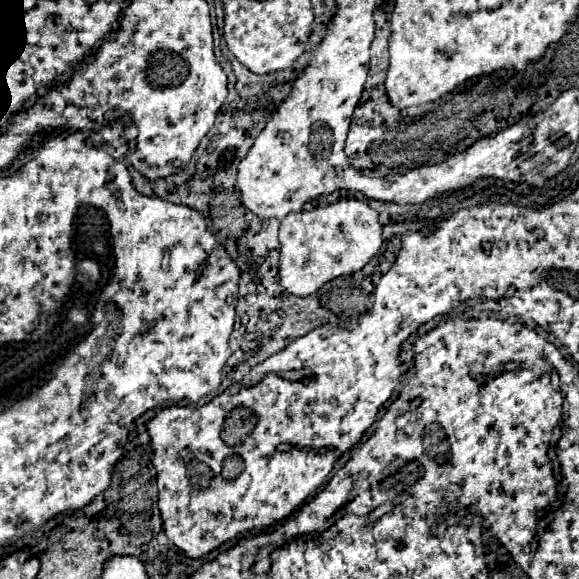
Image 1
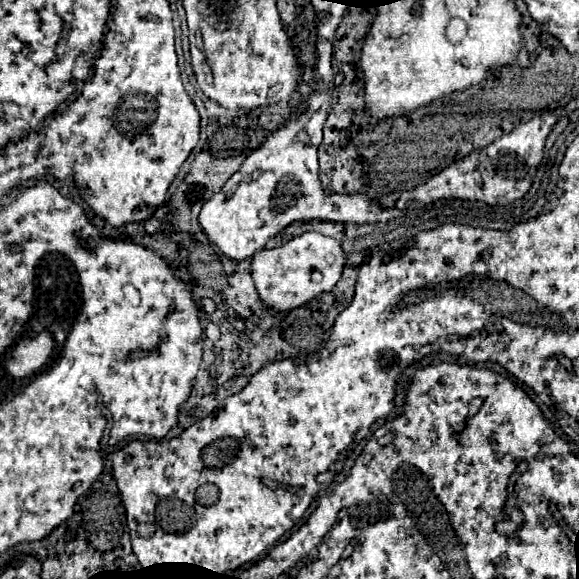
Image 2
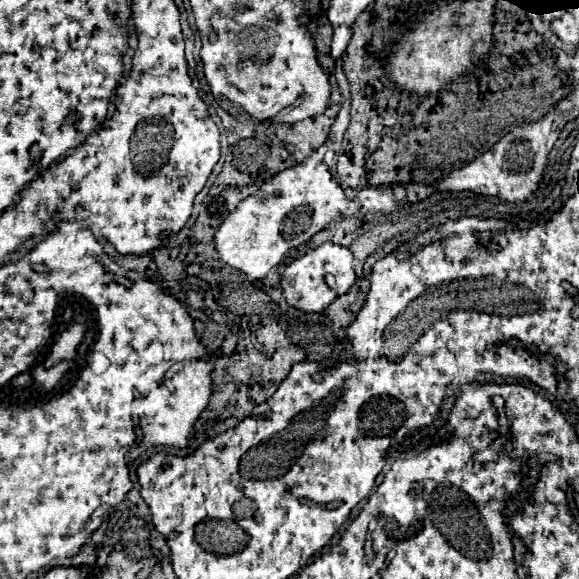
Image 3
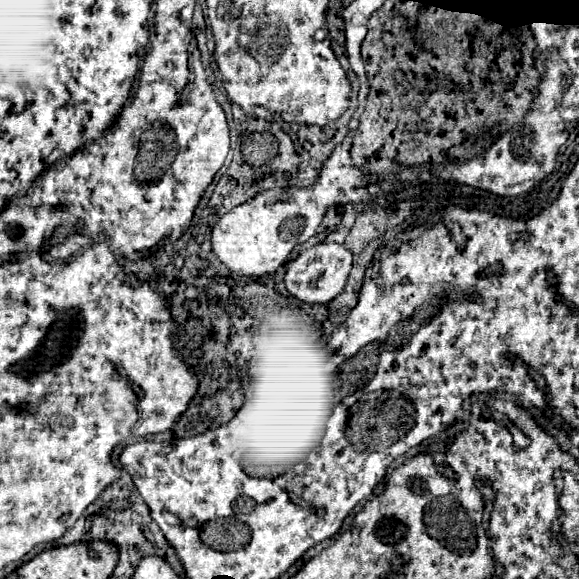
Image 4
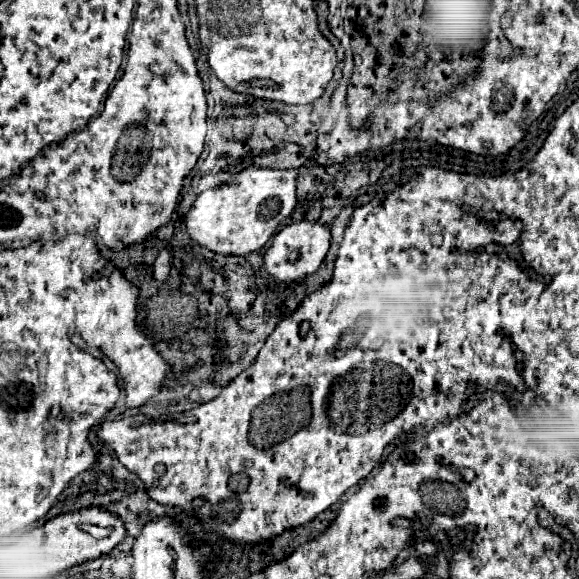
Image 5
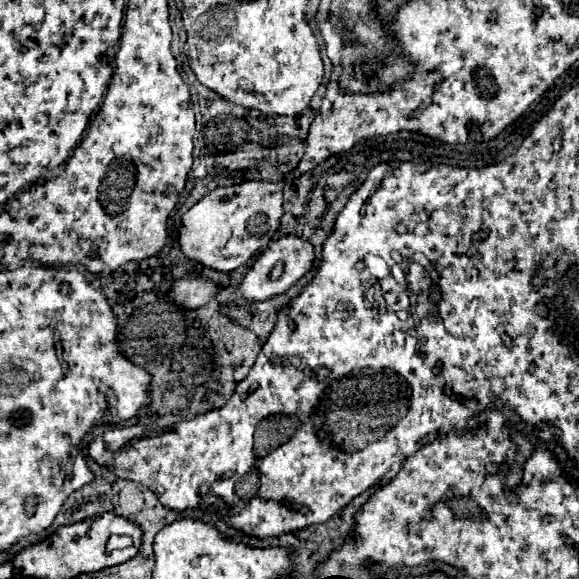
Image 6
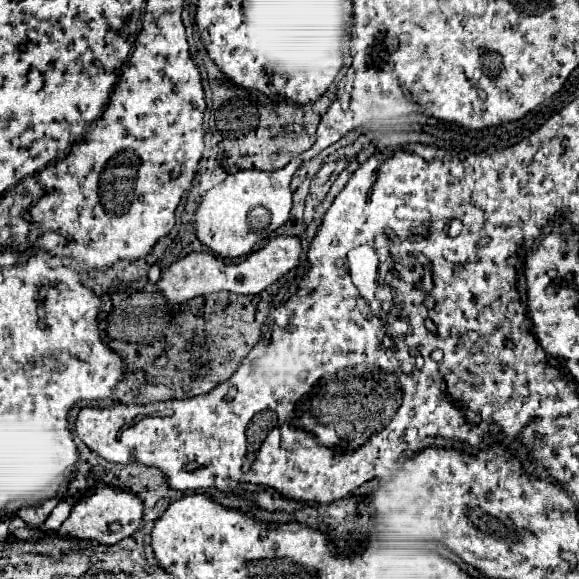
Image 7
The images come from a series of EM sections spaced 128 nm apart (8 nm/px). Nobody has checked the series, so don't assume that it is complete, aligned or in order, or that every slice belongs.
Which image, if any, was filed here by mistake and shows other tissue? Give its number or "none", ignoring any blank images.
none

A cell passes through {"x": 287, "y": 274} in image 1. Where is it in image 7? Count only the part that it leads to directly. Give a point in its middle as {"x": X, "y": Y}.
{"x": 199, "y": 273}

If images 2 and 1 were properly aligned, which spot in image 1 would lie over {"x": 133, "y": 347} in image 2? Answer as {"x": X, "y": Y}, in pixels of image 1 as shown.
{"x": 163, "y": 310}

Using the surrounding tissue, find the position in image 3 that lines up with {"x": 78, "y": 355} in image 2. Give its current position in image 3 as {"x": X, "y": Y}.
{"x": 104, "y": 378}

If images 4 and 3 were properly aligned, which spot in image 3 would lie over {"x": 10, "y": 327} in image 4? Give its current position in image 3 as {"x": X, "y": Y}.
{"x": 9, "y": 340}

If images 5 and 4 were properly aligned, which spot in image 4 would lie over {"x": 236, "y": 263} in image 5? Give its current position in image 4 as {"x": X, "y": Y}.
{"x": 251, "y": 286}

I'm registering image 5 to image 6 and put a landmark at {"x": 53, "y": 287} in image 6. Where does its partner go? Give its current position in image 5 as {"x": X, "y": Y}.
{"x": 57, "y": 267}

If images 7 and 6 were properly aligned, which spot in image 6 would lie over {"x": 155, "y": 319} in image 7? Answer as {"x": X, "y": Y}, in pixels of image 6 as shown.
{"x": 153, "y": 334}

